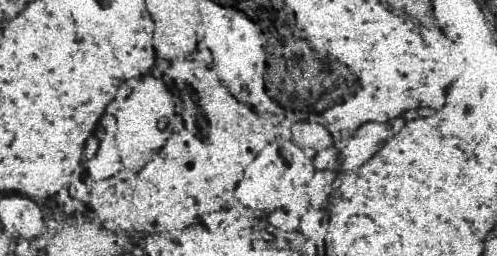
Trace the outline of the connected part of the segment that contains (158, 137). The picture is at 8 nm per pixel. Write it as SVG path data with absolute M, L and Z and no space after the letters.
M143 75L135 81L133 91L119 103L117 111L117 129L115 129L115 143L121 155L123 171L137 173L145 167L155 153L165 145L165 141L173 133L173 99L163 83L163 79L153 75Z

